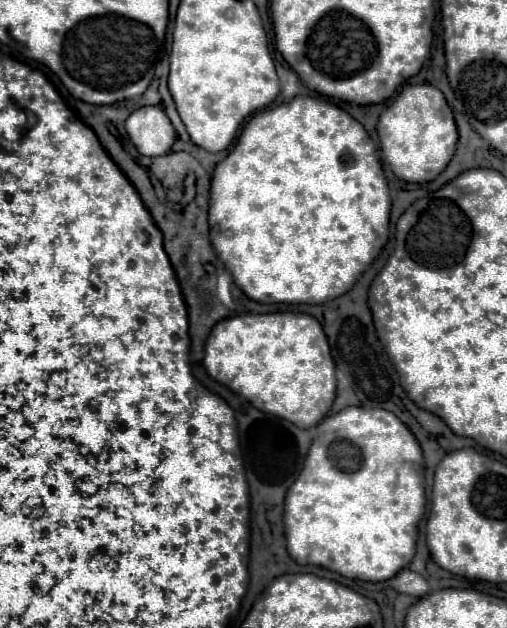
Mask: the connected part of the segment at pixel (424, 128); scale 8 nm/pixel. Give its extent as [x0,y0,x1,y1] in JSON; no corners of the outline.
[377,85,457,183]

